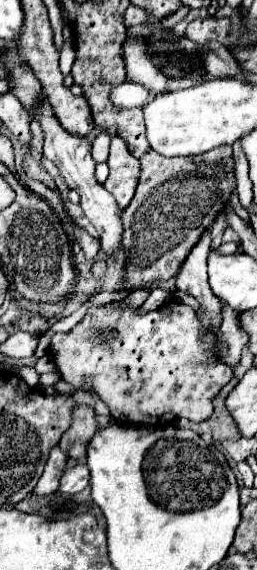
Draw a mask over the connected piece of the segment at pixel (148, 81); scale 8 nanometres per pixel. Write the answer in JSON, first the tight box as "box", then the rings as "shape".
{"box":[123,35,173,95],"shape":[[[127,35],[123,41],[123,61],[127,79],[133,83],[139,83],[143,87],[153,89],[157,95],[165,93],[167,85],[173,81],[173,77],[165,75],[153,65],[151,53],[147,51],[147,39]]]}

